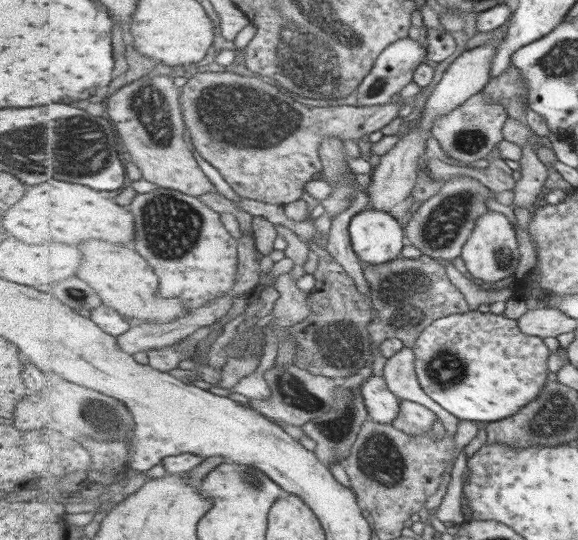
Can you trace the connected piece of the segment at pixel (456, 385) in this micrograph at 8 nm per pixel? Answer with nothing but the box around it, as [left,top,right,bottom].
[412,310,552,424]

